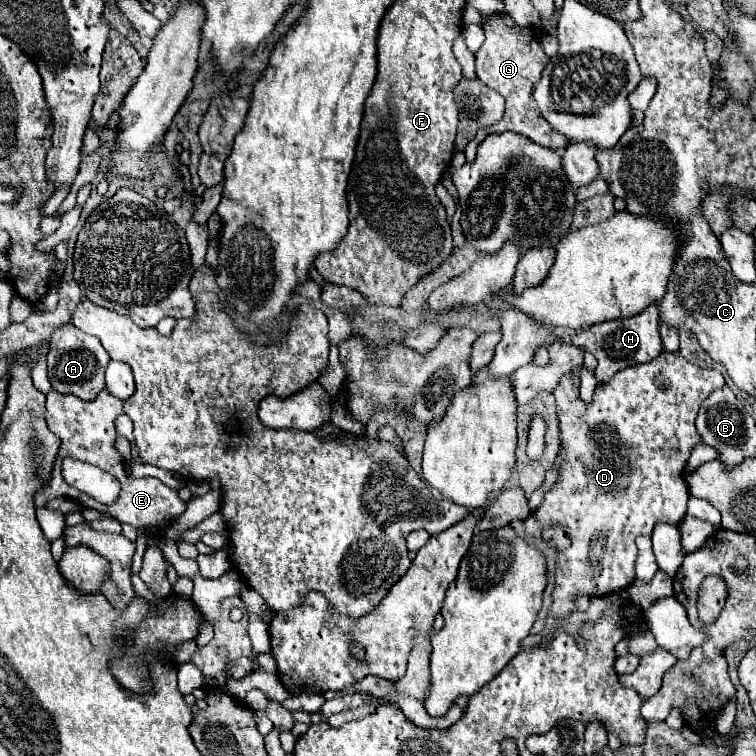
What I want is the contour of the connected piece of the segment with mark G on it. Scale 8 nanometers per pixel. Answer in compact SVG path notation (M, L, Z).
M494 14L490 18L484 16L482 28L486 32L486 42L476 52L476 74L486 86L498 90L506 98L506 112L504 112L502 120L498 120L494 126L478 130L474 140L464 150L466 162L474 160L478 144L488 134L500 134L506 130L524 134L526 138L530 138L542 146L548 146L556 152L562 152L570 144L570 140L564 134L558 134L556 130L552 130L552 126L540 114L538 106L534 106L534 98L532 98L532 84L540 78L542 70L546 68L546 62L550 60L540 46L540 38L538 38L536 28L520 28L508 14Z

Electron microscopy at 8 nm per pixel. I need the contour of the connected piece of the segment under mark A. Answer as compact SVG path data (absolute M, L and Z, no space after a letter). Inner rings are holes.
M66 324L54 330L46 360L48 360L48 380L52 388L62 394L74 394L82 400L94 400L96 394L104 388L104 370L110 362L110 356L96 336L84 334L74 324Z

